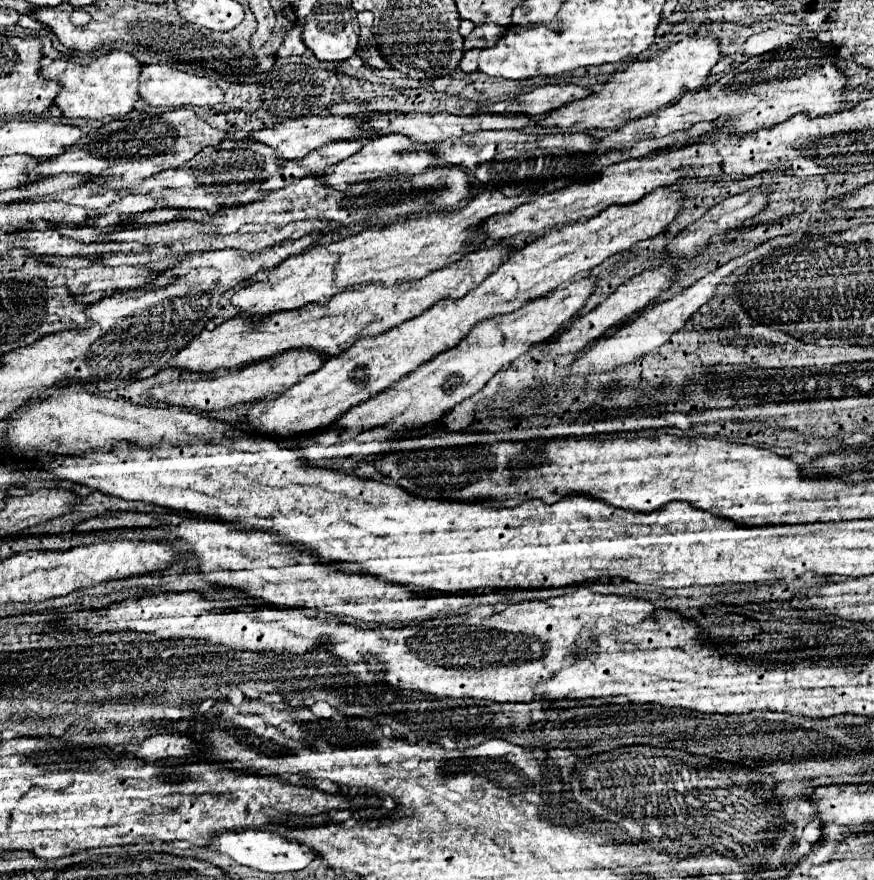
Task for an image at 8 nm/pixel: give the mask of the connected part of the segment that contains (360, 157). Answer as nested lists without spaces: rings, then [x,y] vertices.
[[[404,135],[374,137],[356,155],[348,157],[346,161],[342,161],[318,175],[322,177],[322,181],[326,185],[330,185],[334,189],[342,189],[342,191],[348,185],[358,183],[358,181],[374,181],[374,179],[394,177],[394,175],[416,175],[416,173],[422,173],[424,169],[428,169],[436,161],[436,153],[432,153],[430,145],[426,145],[426,149],[422,149],[422,151],[414,151],[412,147],[414,147],[414,143]]]

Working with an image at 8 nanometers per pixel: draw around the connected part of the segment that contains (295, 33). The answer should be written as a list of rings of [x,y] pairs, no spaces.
[[[302,23],[296,25],[294,29],[288,31],[282,47],[278,49],[278,57],[290,57],[290,55],[298,55],[298,57],[312,57],[312,53],[308,51],[308,47],[304,45],[304,41],[300,39],[300,33],[302,33]]]

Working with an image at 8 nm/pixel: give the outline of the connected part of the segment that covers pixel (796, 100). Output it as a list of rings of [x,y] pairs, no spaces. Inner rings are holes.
[[[802,33],[802,43],[780,47],[760,57],[758,69],[736,69],[720,77],[714,85],[696,93],[686,93],[674,105],[668,105],[648,117],[628,121],[602,139],[604,147],[632,147],[640,139],[666,137],[674,131],[686,131],[698,121],[714,121],[728,115],[730,121],[724,127],[726,133],[752,133],[760,127],[772,127],[796,113],[808,113],[812,117],[834,113],[844,109],[844,93],[848,77],[838,69],[838,53],[830,49],[830,43],[818,41],[812,33]]]

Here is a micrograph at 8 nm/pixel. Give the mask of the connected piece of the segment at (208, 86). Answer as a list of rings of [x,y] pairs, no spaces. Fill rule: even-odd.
[[[144,65],[138,85],[140,97],[154,107],[186,107],[186,105],[216,105],[222,101],[222,89],[208,77],[196,77],[184,71],[176,71],[170,65]]]

